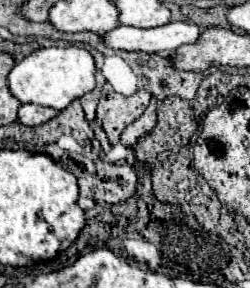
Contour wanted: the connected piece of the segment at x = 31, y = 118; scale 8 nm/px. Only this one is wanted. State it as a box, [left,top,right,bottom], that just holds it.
[18,104,58,126]

